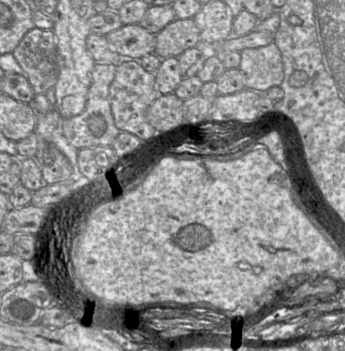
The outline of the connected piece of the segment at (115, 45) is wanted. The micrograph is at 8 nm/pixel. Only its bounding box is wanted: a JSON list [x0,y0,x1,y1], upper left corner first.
[106,24,156,59]

